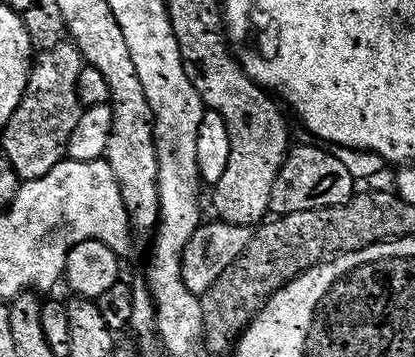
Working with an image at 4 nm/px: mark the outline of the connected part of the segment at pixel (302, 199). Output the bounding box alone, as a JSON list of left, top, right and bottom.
[270,145,356,215]

